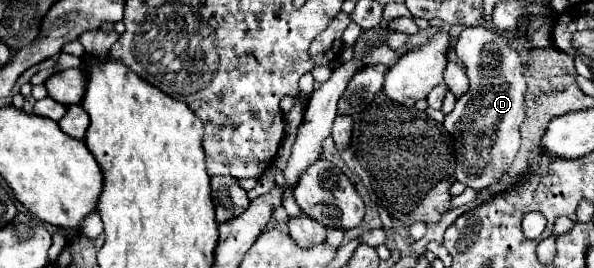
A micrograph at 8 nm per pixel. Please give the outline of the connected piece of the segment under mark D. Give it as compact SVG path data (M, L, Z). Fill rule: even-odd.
M487 26L465 28L457 36L453 50L457 58L465 64L469 90L461 98L457 98L457 104L453 112L445 116L443 126L447 128L447 132L451 132L455 142L457 180L467 184L469 188L483 190L491 184L497 184L499 178L507 174L509 166L513 164L519 152L519 126L525 120L527 108L525 64L521 60L521 54L511 46L507 36Z

